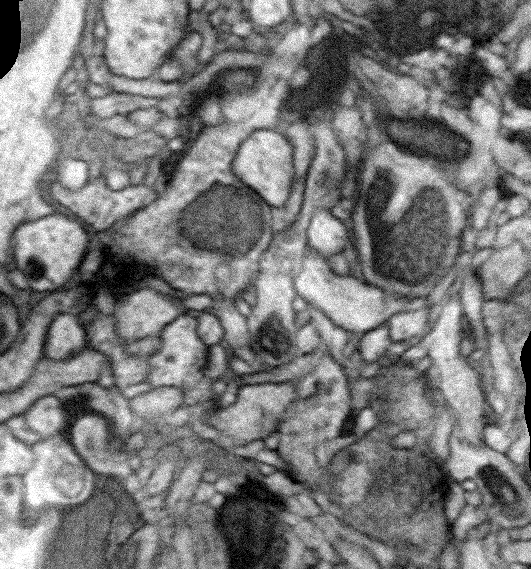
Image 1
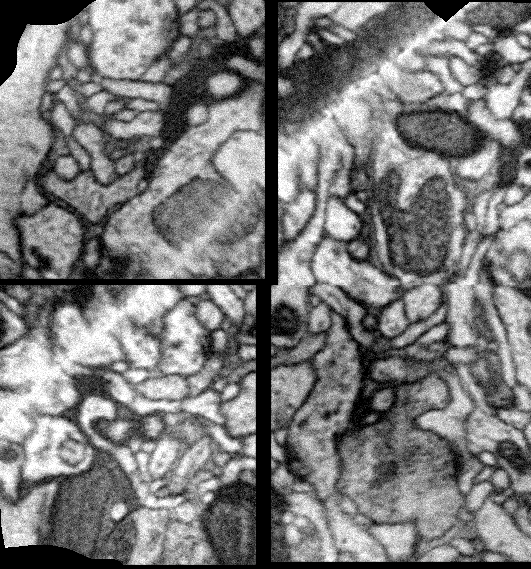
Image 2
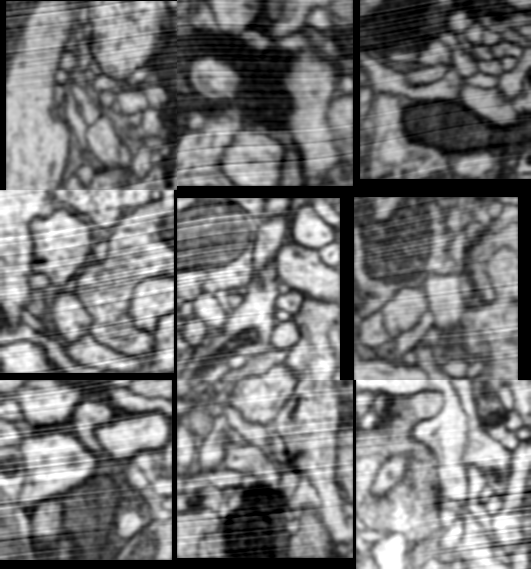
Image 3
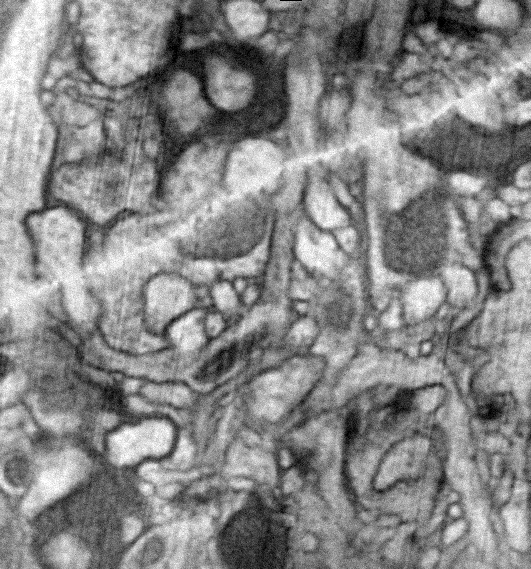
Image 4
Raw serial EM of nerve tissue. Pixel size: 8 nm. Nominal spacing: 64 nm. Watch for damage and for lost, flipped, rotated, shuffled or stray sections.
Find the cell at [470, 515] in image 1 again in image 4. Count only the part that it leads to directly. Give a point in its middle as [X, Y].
[457, 528]

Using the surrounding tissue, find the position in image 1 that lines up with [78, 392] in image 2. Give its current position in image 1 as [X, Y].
[68, 413]

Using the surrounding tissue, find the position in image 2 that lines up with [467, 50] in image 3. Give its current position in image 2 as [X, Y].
[465, 61]

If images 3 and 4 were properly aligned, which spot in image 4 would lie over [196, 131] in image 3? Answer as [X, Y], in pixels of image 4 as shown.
[204, 139]

